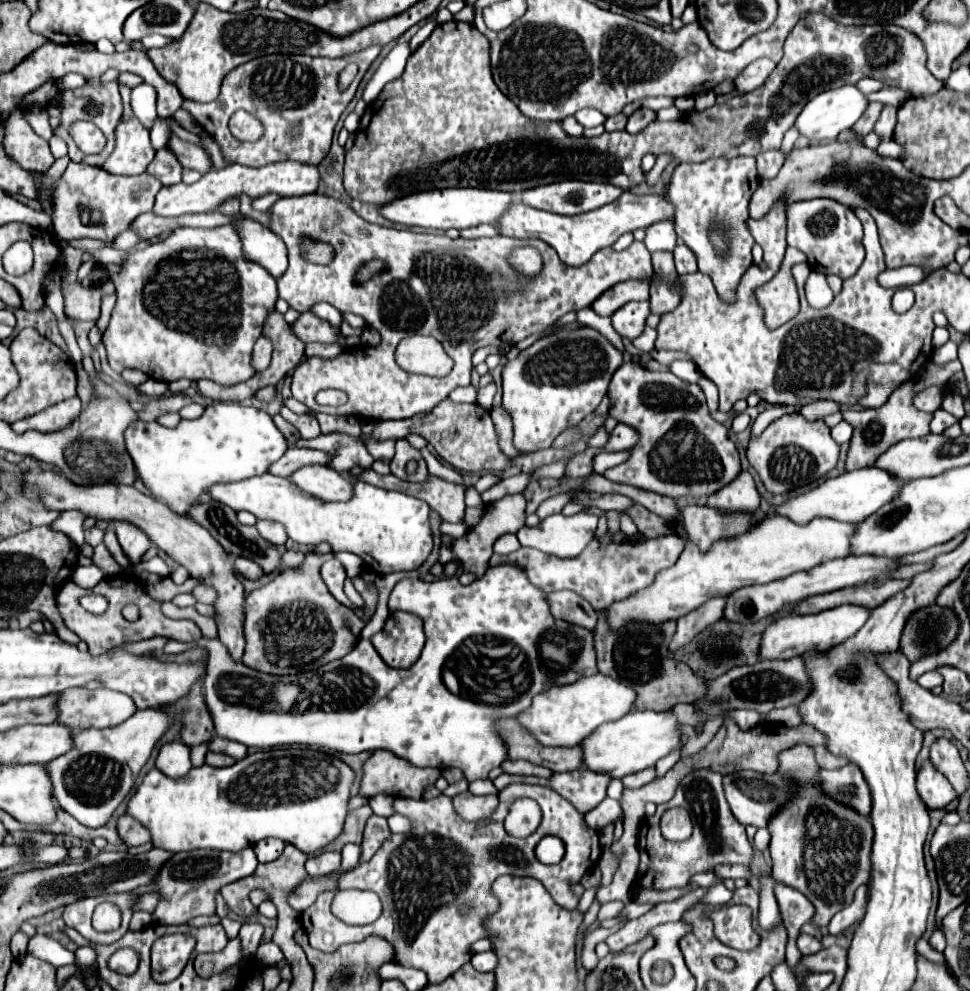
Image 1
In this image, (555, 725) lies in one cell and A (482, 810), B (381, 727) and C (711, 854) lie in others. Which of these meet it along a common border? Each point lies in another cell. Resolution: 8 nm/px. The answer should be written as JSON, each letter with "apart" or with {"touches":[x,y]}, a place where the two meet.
{"A":"apart","B":{"touches":[554,686]},"C":"apart"}

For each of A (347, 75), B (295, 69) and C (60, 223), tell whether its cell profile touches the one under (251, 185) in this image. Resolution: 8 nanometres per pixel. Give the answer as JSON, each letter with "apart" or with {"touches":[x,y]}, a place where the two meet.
{"A":"apart","B":{"touches":[273,161]},"C":{"touches":[155,197]}}

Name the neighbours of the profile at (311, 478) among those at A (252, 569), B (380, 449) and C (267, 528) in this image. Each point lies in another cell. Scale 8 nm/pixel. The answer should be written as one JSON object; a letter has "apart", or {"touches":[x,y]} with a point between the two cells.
{"A":"apart","B":"apart","C":"apart"}

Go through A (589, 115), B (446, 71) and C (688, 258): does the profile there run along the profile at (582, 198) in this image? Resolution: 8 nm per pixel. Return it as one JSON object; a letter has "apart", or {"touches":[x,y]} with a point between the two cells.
{"A":"apart","B":{"touches":[573,179]},"C":"apart"}

